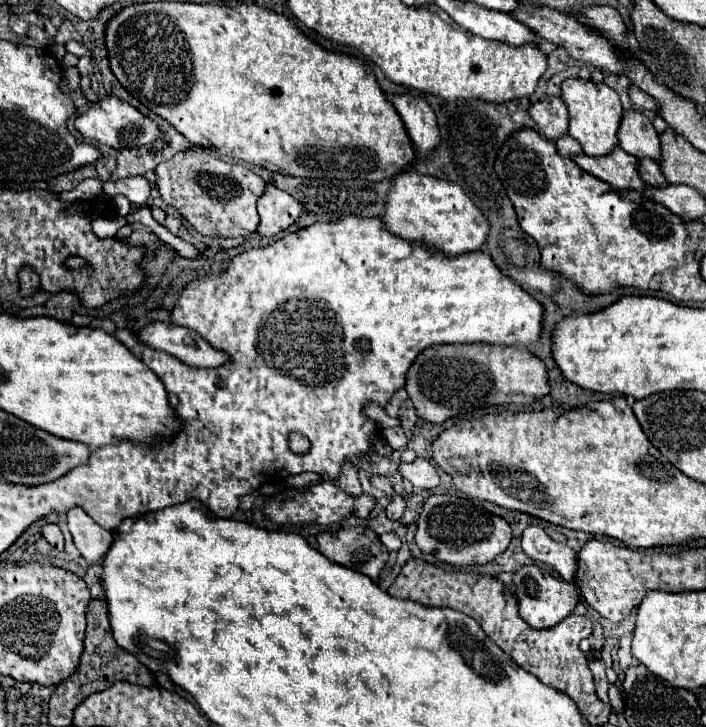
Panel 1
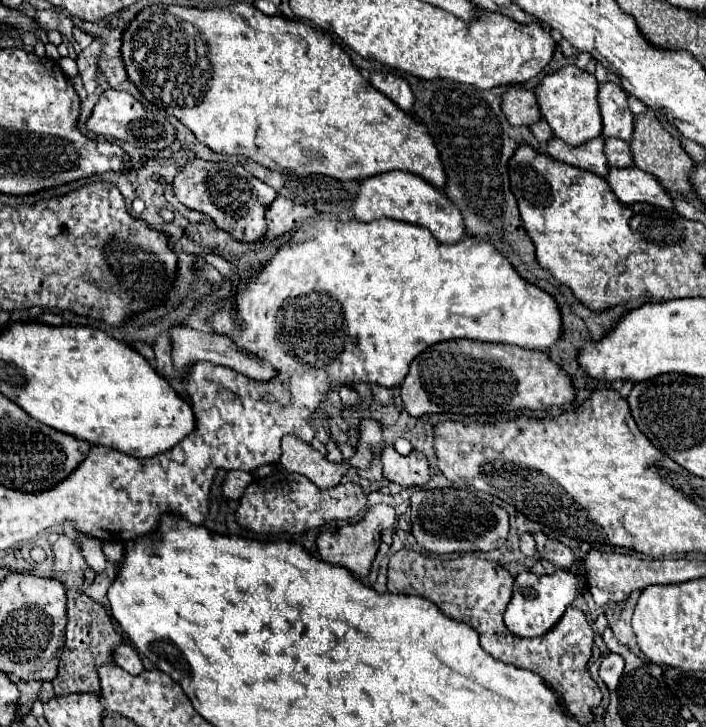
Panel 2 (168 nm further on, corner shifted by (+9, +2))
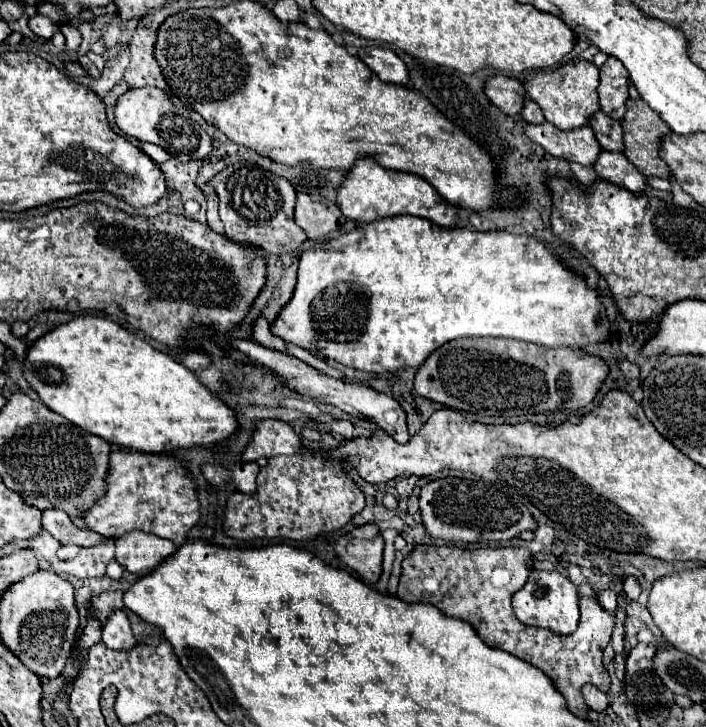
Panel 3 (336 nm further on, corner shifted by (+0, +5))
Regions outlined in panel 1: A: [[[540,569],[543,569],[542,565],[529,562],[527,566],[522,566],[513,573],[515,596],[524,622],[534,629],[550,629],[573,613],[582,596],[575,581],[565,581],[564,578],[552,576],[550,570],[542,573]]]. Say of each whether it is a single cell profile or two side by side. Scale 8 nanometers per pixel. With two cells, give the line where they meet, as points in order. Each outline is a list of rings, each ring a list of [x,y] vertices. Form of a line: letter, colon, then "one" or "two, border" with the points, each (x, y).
A: one

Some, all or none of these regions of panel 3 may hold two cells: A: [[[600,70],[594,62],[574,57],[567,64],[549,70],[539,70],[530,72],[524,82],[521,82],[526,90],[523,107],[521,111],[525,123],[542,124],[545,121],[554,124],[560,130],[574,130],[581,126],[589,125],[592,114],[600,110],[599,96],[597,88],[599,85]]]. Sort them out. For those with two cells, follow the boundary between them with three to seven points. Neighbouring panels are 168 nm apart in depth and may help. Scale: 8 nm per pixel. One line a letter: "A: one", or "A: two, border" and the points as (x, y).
A: two, border (526, 95), (541, 109), (545, 120)

